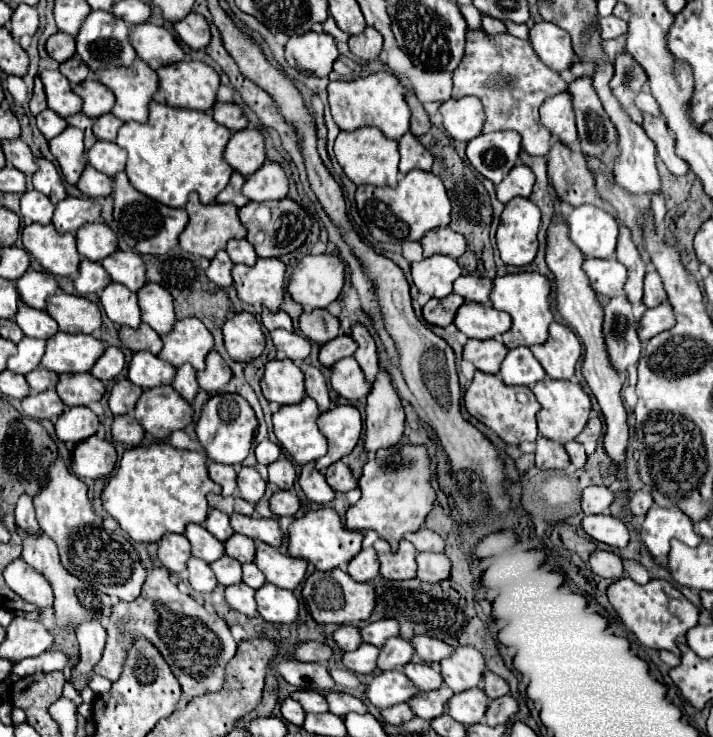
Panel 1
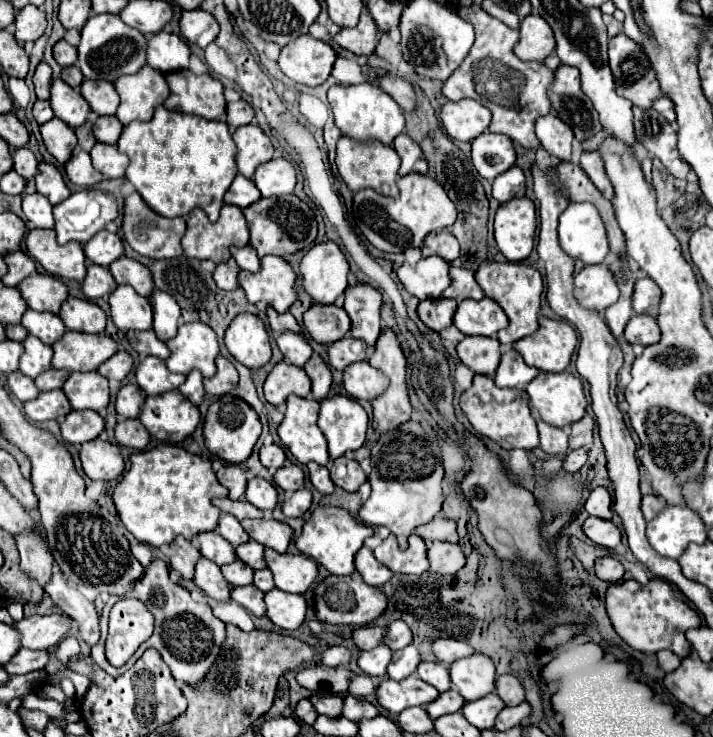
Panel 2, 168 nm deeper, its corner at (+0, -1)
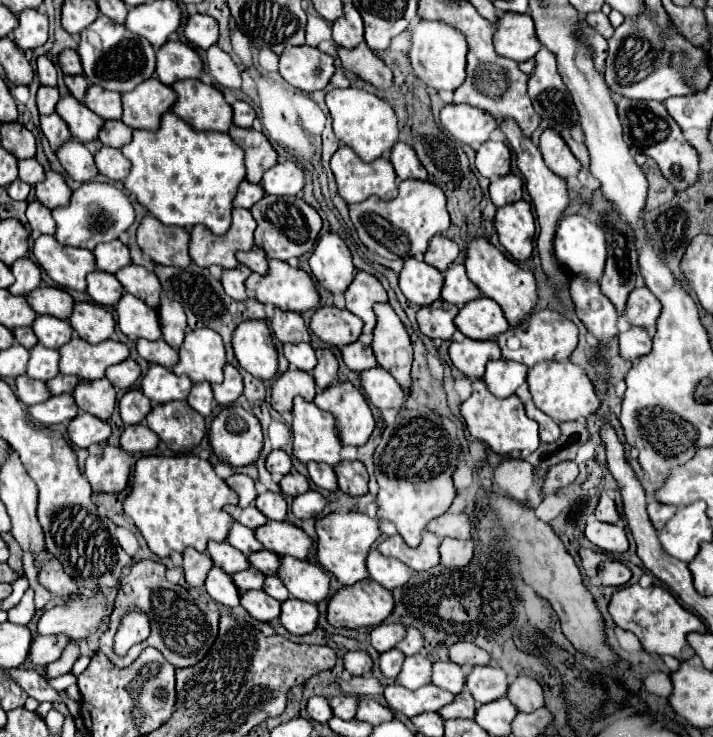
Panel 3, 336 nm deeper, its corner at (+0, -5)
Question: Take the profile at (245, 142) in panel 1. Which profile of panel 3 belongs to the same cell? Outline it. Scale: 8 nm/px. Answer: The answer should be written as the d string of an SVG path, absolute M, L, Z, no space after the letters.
M232 127L228 135L246 153L246 179L250 183L260 183L262 173L278 163L278 153L270 145L270 141L262 131L256 129Z

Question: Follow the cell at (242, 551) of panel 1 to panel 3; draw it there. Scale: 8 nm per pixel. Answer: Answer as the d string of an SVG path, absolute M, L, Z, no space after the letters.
M266 549L250 553L250 555L248 555L248 561L250 561L250 565L252 565L254 569L262 571L264 575L276 575L276 571L278 571L278 567L280 567L278 555L272 553L272 551L266 551Z

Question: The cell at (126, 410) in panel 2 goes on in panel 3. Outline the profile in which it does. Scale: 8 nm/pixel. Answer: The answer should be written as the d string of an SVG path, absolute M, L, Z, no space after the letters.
M130 389L122 395L118 407L120 407L120 415L122 415L124 425L136 425L136 423L144 421L144 417L152 409L152 403L148 397L142 395L140 389Z

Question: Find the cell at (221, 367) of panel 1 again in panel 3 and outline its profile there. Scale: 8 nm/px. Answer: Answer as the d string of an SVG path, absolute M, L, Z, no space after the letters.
M224 365L224 381L220 385L212 385L214 399L220 405L232 405L242 395L242 375L236 367Z

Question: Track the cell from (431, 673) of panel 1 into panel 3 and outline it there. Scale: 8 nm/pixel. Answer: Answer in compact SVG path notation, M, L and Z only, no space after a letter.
M452 661L434 663L432 665L432 683L440 689L446 689L458 695L464 689L464 671Z

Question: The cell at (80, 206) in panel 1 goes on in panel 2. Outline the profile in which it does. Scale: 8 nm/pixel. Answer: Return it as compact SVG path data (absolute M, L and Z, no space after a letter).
M92 187L72 193L54 207L58 243L86 243L118 217L118 203L106 191Z

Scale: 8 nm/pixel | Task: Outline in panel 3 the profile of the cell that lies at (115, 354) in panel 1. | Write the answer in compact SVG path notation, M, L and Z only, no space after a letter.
M126 359L120 365L112 365L106 369L106 379L116 387L116 389L130 389L134 381L140 377L140 365L134 359Z

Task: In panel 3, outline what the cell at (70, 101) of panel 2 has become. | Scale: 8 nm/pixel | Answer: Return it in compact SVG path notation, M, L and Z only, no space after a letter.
M66 95L58 101L56 113L66 121L66 125L72 131L72 137L86 143L98 137L98 131L104 125L104 119L92 113L82 101L74 99L72 95Z

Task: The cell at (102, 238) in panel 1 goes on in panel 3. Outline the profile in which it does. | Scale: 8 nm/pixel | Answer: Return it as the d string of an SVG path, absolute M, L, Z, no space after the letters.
M118 239L110 241L110 243L100 243L94 249L94 257L96 257L96 267L106 273L116 273L118 269L122 269L130 263L128 247Z

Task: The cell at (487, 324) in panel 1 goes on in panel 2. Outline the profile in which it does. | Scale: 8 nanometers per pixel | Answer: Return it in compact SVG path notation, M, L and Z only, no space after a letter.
M488 297L480 299L480 301L464 299L454 313L454 325L464 335L492 337L500 329L508 327L508 317L502 311L502 307Z

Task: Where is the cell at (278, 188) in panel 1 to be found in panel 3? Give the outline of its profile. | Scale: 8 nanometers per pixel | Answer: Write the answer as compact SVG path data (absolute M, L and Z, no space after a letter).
M292 161L274 165L262 177L262 189L266 191L266 195L278 195L278 197L298 195L302 187L304 187L304 173Z

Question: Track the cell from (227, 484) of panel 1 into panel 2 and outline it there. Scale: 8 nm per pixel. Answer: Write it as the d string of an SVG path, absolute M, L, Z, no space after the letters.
M224 465L222 469L216 471L216 477L218 477L218 481L230 491L228 497L230 497L232 501L238 501L238 499L244 497L248 479L246 479L246 473L242 471L240 465Z

